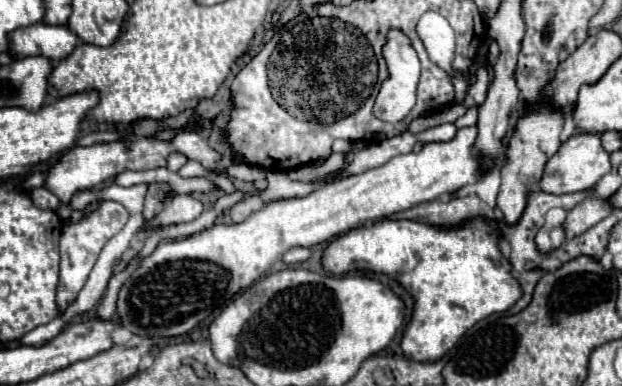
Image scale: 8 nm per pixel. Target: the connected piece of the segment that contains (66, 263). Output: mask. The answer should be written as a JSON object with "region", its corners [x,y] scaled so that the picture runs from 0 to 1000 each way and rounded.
{"region":[[[166,521],[156,541],[150,541],[146,552],[133,557],[133,567],[127,567],[124,578],[108,578],[101,588],[101,609],[98,609],[98,728],[95,728],[95,754],[92,754],[92,785],[95,785],[95,806],[105,801],[105,790],[111,790],[111,780],[117,780],[117,769],[124,769],[124,759],[133,749],[162,645],[169,640],[169,630],[188,609],[201,578],[207,567],[207,547],[188,526],[188,521]]]}

